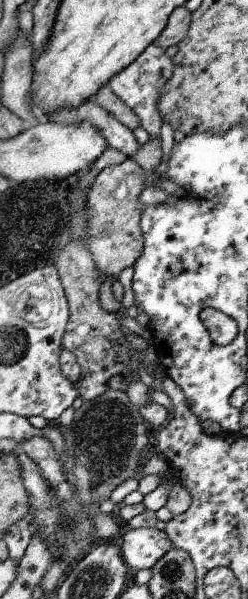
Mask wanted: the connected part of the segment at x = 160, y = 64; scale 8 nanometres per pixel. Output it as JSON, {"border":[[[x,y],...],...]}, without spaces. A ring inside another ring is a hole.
{"border":[[[152,43],[132,64],[123,68],[109,80],[108,86],[125,106],[135,112],[140,126],[150,136],[160,136],[162,119],[159,114],[159,98],[163,86],[173,76],[173,58],[166,56],[166,49]]]}

